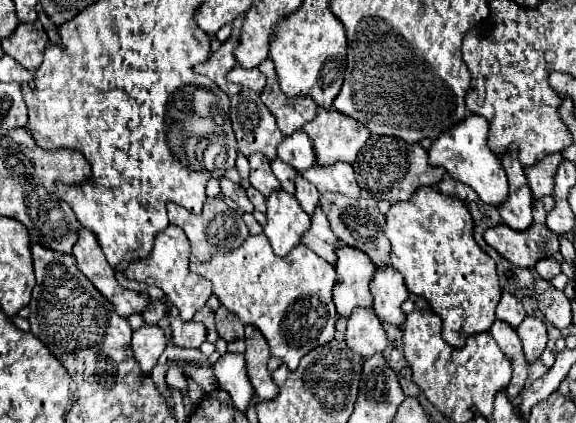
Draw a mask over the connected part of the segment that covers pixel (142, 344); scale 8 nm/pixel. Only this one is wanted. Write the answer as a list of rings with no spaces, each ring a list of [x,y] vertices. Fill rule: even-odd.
[[[144,325],[142,329],[134,331],[132,351],[134,351],[134,359],[138,361],[138,365],[142,369],[142,375],[152,373],[164,347],[166,347],[166,337],[158,329],[158,325]]]

